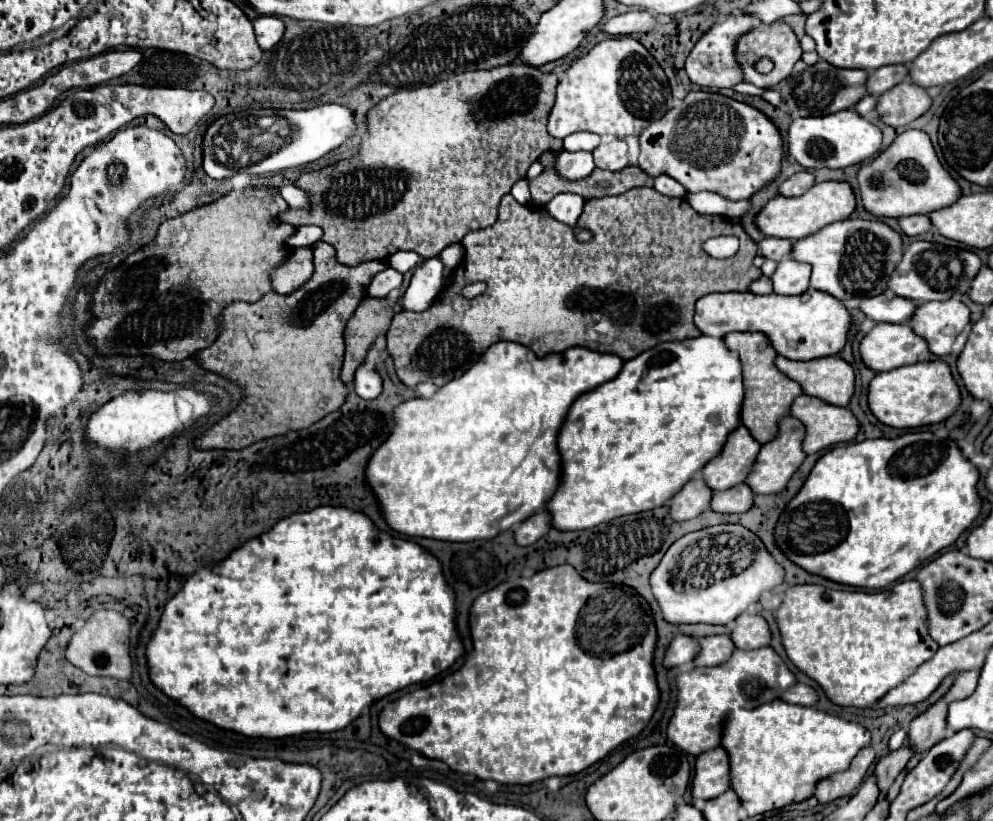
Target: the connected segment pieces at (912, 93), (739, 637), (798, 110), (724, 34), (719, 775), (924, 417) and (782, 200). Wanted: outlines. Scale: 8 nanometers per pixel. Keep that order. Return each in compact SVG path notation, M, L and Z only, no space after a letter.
M906 80L894 86L892 90L884 92L878 100L876 110L886 124L898 128L926 114L930 106L932 106L932 98L928 96L928 92L918 84L914 84L912 80Z
M744 612L730 624L730 628L732 628L730 638L736 644L736 648L740 648L740 650L764 648L764 646L770 646L770 642L772 642L770 626L768 626L766 618L762 618L760 614L752 616L752 614Z
M824 60L806 68L800 74L790 78L790 96L786 96L786 108L794 116L826 116L846 108L856 106L862 96L868 94L866 90L868 72L866 70L850 70L850 68L836 68Z
M732 12L724 20L712 24L710 30L704 32L704 36L694 44L694 48L690 50L690 54L686 58L688 78L694 84L704 86L704 88L732 88L732 86L740 84L744 80L744 72L738 62L736 44L740 40L740 36L748 34L750 28L754 28L754 22L756 22L756 16L752 16L748 12Z
M718 746L696 758L696 774L692 780L692 796L710 800L730 788L728 752Z
M928 360L928 362L918 362L912 366L902 366L902 368L894 368L894 370L876 374L870 382L870 388L868 388L868 400L870 400L870 410L874 412L874 416L880 422L894 426L894 428L920 428L920 426L948 420L960 408L962 394L960 394L960 388L958 388L954 376L950 374L948 362Z
M820 182L814 184L806 194L796 198L786 198L786 196L772 198L764 206L764 210L756 216L756 224L766 236L788 238L796 242L804 236L810 236L812 232L818 232L818 228L850 218L854 210L856 210L856 196L850 182Z

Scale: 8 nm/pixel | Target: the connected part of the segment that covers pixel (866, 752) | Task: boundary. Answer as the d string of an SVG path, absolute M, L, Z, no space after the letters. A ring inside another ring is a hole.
M866 746L862 748L856 758L852 760L850 768L846 772L840 772L840 774L832 774L828 780L822 780L816 788L816 798L820 804L826 804L826 802L832 802L836 798L842 798L842 796L848 796L852 794L864 780L868 768L874 764L874 750L872 746Z

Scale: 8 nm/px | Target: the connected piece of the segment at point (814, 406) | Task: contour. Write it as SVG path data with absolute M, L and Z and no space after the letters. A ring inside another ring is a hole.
M808 394L794 400L790 416L806 424L804 450L808 454L818 454L832 444L852 442L860 430L858 418L848 408L824 404L824 400L816 400Z

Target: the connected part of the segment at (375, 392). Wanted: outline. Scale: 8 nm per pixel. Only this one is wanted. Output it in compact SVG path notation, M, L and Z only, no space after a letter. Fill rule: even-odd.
M366 362L354 374L354 390L362 398L377 398L383 389L383 381L379 373L366 368Z

